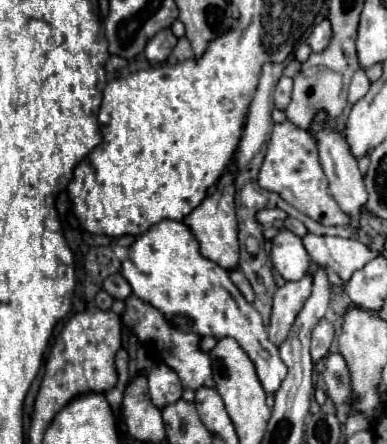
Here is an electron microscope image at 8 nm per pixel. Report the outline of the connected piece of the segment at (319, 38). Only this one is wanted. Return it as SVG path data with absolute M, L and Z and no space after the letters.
M325 19L325 21L321 21L319 25L315 25L315 29L313 29L311 37L307 39L307 43L309 43L309 47L311 47L315 53L319 53L319 51L323 51L323 49L329 45L329 41L331 41L331 25L329 25L329 21Z

